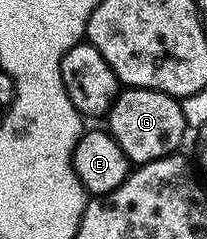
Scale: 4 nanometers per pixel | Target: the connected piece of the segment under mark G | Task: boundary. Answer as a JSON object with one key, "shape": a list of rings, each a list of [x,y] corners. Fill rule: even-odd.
{"shape":[[[123,88],[105,115],[105,126],[127,159],[133,164],[142,164],[174,154],[182,147],[179,145],[187,134],[186,117],[184,103],[165,92]]]}

